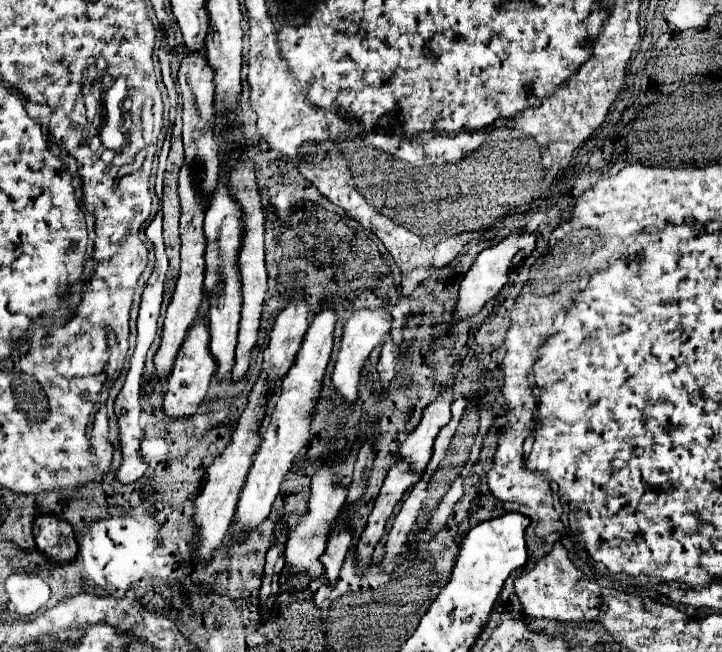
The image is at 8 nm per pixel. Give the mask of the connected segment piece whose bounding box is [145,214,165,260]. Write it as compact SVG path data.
M157 214L157 216L153 218L153 222L147 226L145 234L147 234L147 238L153 242L155 252L157 252L157 258L159 258L159 260L165 260L165 248L163 248L163 236L161 236L161 214Z

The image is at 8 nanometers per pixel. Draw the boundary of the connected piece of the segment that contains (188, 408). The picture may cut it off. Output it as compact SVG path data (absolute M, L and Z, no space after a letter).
M195 320L193 326L187 330L187 336L177 352L171 376L167 378L167 394L165 394L163 408L169 418L191 416L199 408L199 404L203 402L209 382L217 370L217 362L209 350L209 342L211 342L211 336L209 336L207 320Z

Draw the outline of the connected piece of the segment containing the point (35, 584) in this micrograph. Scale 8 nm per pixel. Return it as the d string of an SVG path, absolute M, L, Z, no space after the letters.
M13 574L7 578L5 588L9 594L7 610L19 618L25 618L25 616L31 616L33 612L43 610L45 604L49 602L49 596L51 596L47 582L41 580L39 576L33 576L33 574L31 576Z

